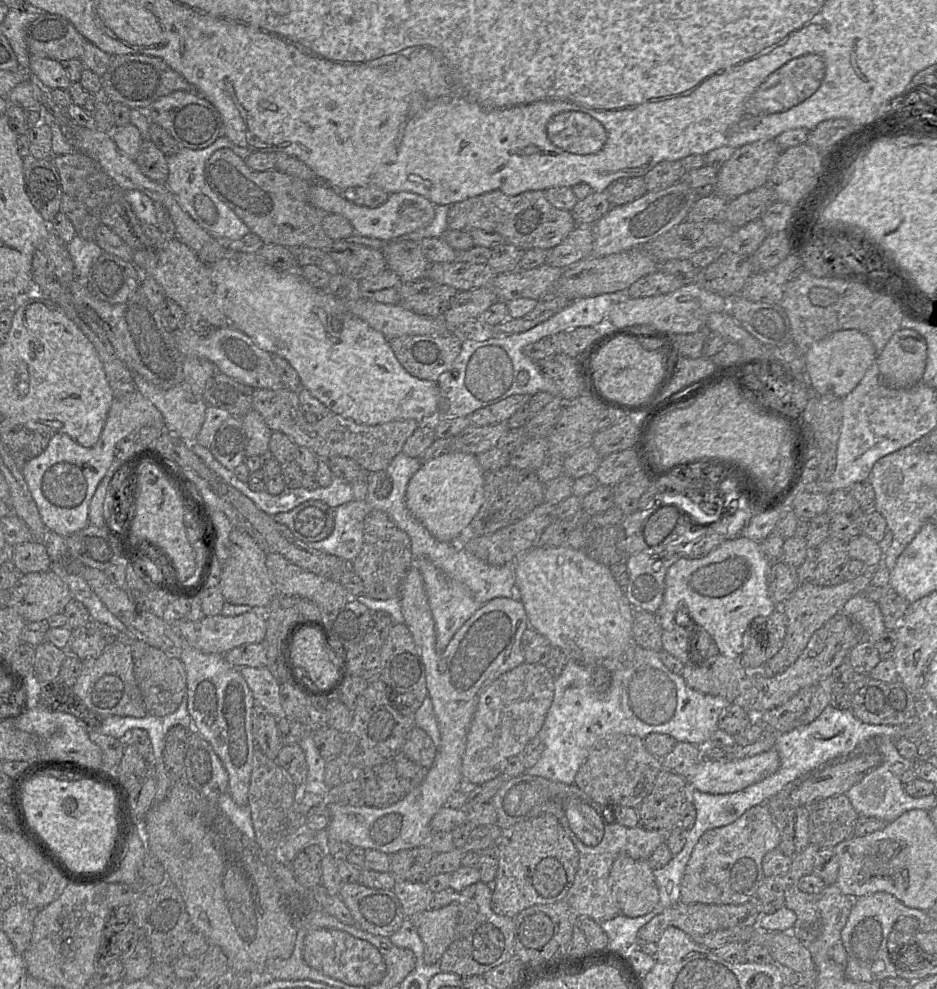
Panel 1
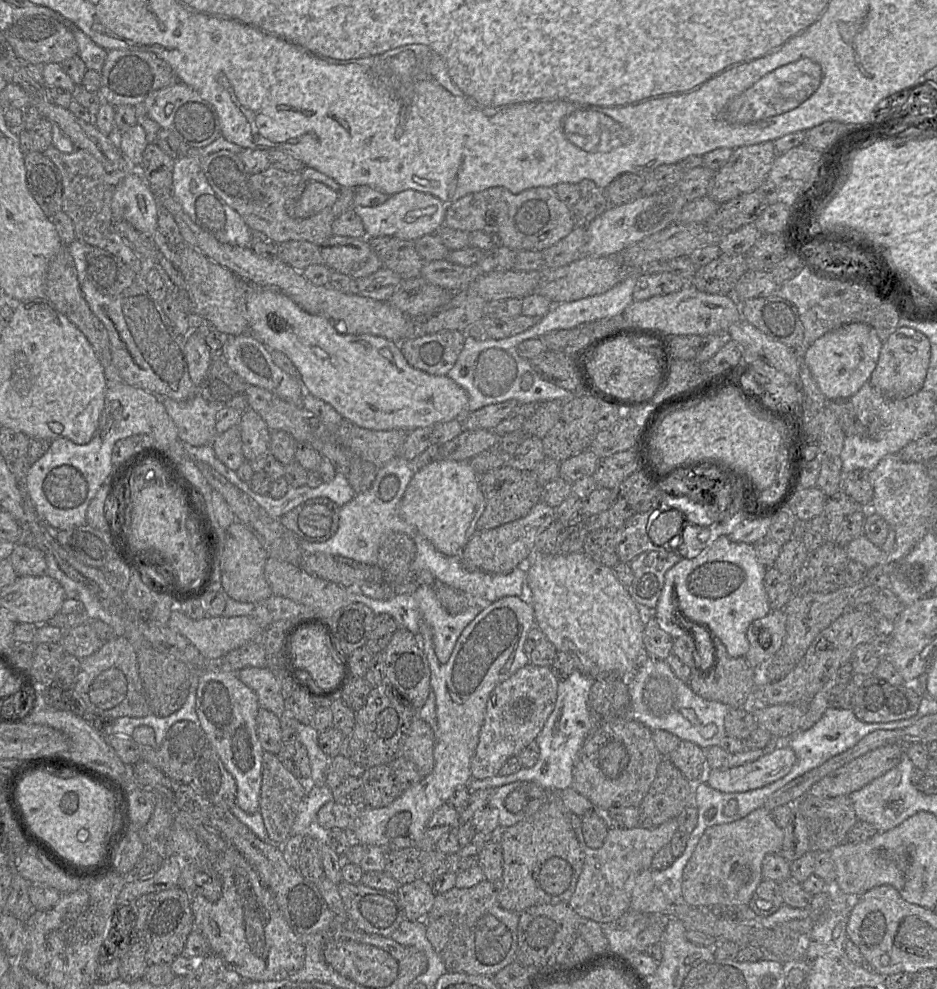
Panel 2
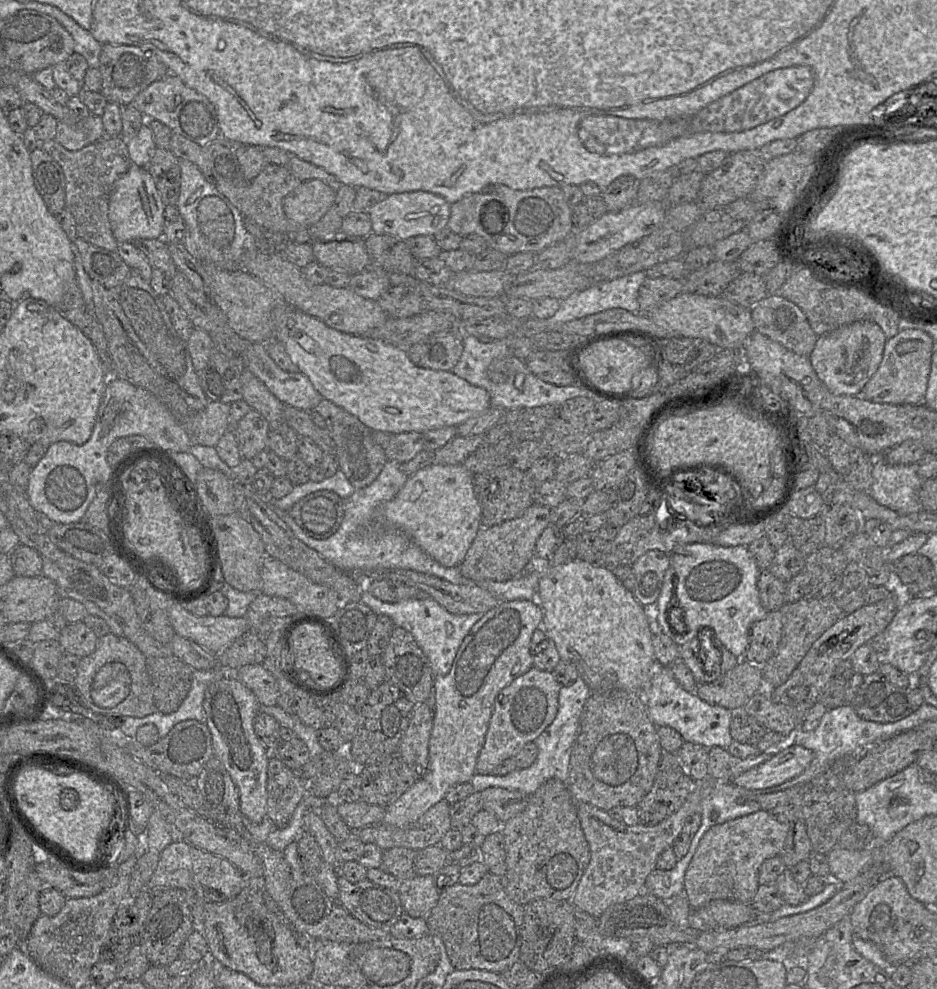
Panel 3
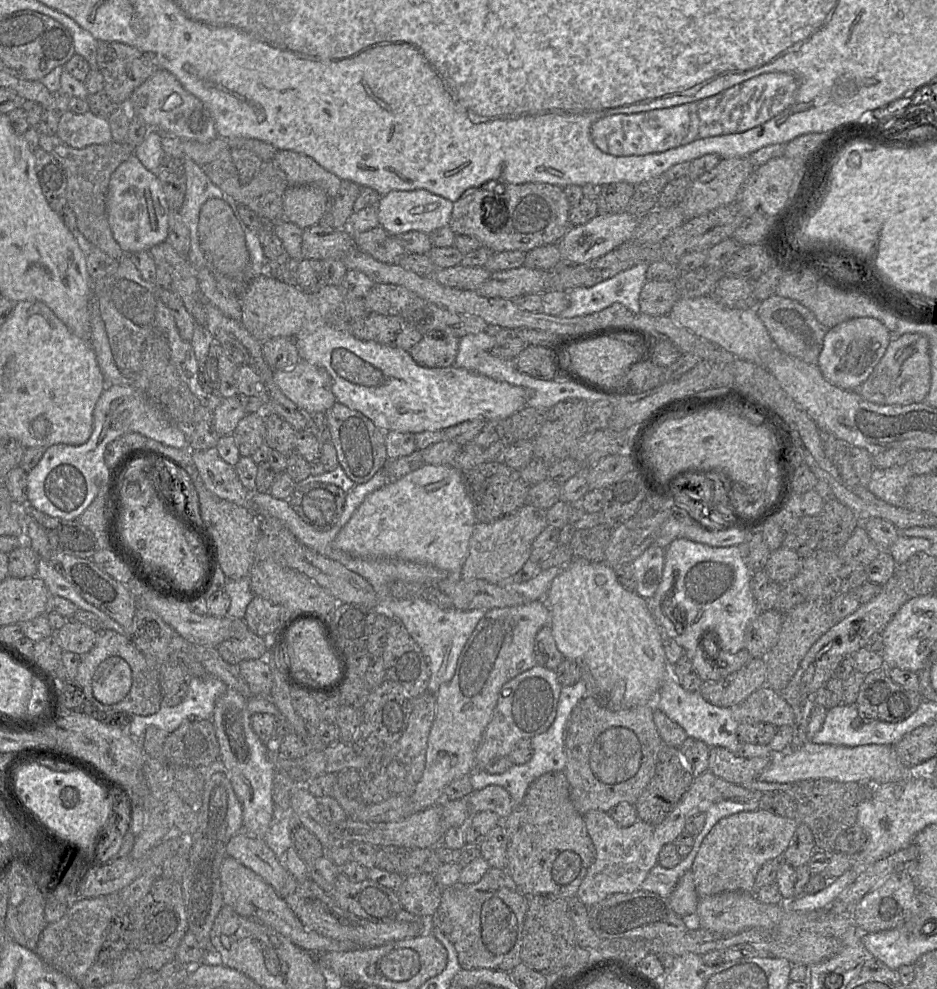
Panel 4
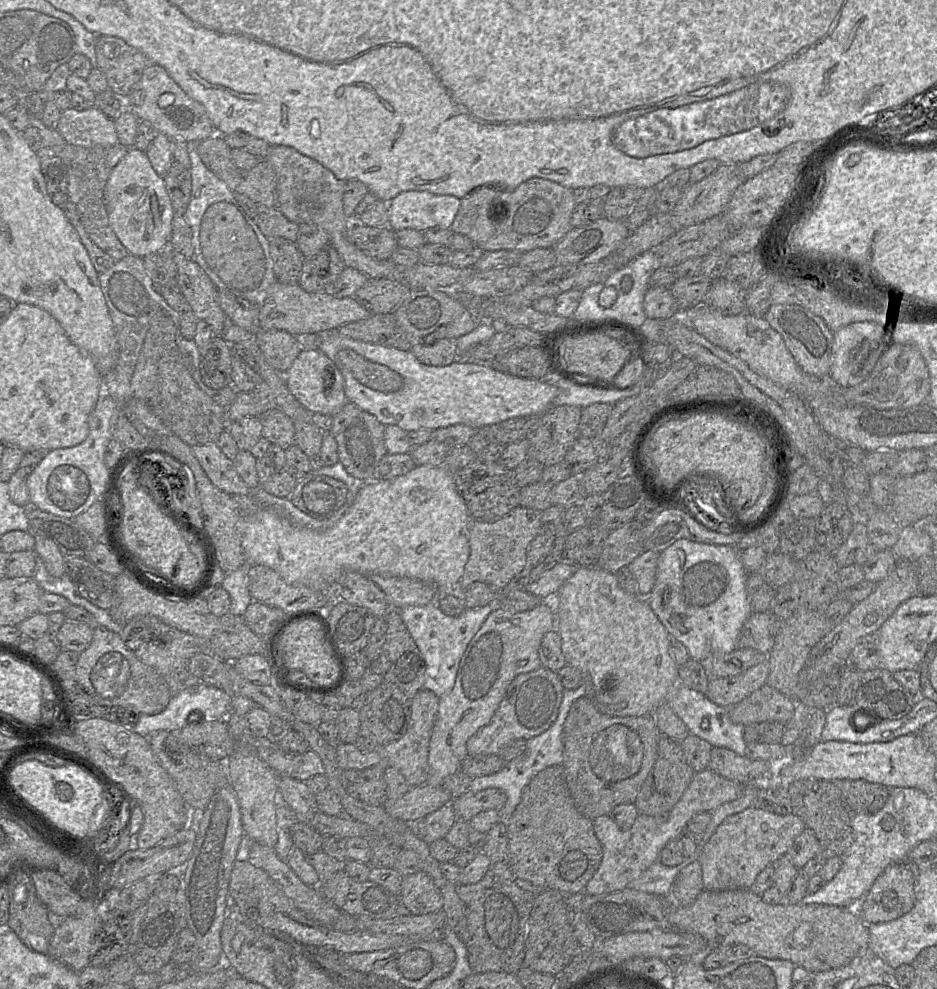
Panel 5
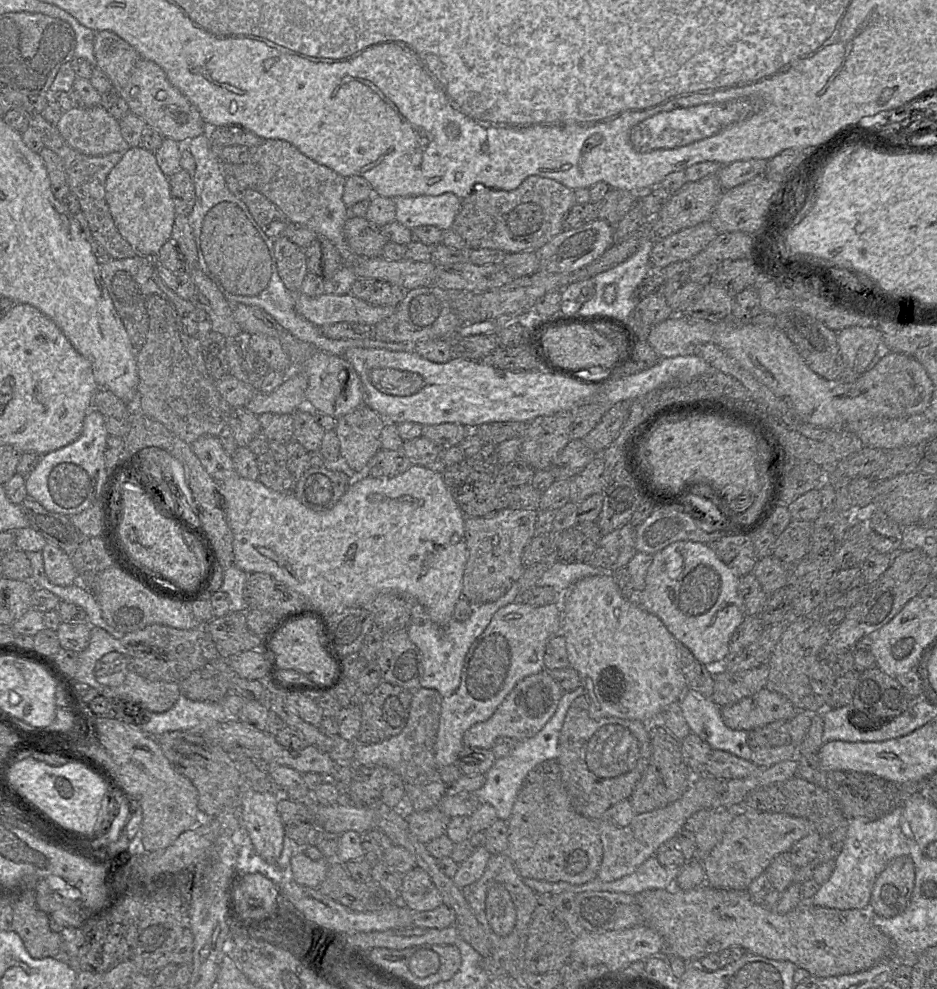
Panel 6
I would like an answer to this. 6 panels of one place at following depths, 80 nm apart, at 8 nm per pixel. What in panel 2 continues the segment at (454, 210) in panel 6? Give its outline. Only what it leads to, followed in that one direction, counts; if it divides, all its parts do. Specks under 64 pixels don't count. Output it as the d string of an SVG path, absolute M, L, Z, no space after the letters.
M407 189L390 195L381 205L373 207L353 205L351 209L361 217L366 238L391 236L415 241L423 235L436 234L440 230L445 222L447 207L447 204L429 193Z

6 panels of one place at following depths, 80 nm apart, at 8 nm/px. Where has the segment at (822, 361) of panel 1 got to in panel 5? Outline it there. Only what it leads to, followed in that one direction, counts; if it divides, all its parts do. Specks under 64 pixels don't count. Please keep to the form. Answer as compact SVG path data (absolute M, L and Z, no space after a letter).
M869 321L854 322L841 327L833 333L829 380L843 388L860 384L869 376L888 345L887 327Z

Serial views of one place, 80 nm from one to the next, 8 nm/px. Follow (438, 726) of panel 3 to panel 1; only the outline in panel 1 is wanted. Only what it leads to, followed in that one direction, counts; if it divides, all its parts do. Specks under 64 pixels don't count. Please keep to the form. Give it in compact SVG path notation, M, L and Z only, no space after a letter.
M412 566L405 576L400 591L401 611L404 624L411 632L426 670L428 697L432 700L433 710L440 731L440 745L433 766L427 771L423 782L409 792L402 800L387 807L375 808L364 803L341 805L330 803L331 820L325 829L326 841L340 841L352 847L375 849L389 855L400 850L411 849L428 843L431 836L430 823L439 810L446 805L448 798L463 782L461 773L462 758L466 749L467 734L473 719L479 696L483 689L501 674L524 663L522 635L529 627L528 619L521 601L511 598L494 598L481 607L460 627L444 651L436 647L436 631L432 612L421 572Z

